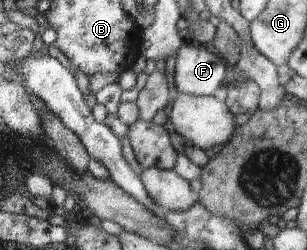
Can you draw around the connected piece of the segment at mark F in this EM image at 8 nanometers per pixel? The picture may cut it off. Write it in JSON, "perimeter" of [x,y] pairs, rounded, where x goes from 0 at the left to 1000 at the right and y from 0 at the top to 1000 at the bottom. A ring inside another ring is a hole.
{"perimeter":[[[599,164],[577,200],[567,264],[567,344],[580,368],[632,384],[691,384],[707,352],[736,336],[746,264],[694,196]]]}

